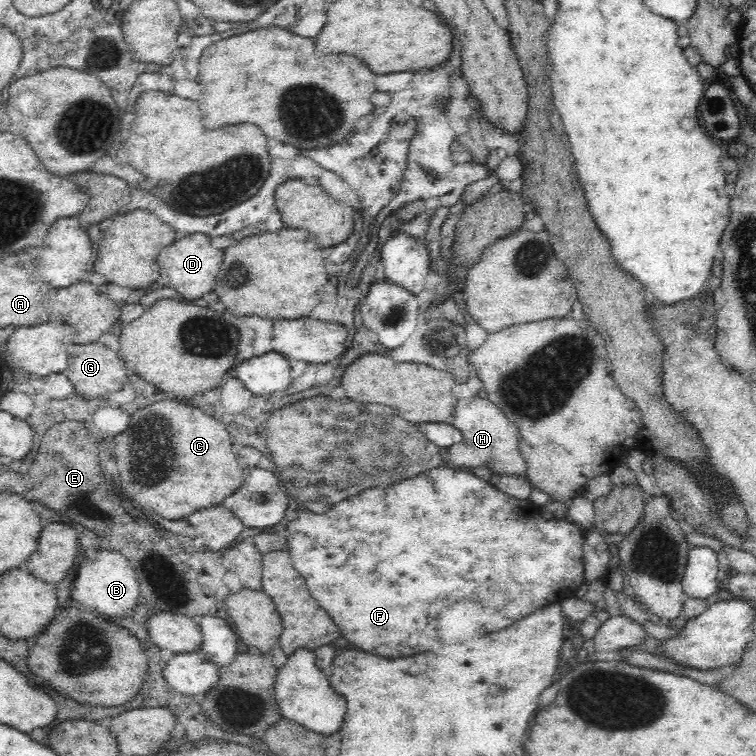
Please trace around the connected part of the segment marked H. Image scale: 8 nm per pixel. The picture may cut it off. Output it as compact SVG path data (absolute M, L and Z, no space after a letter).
M478 395L459 398L449 423L462 433L462 442L450 446L448 464L455 469L462 466L483 467L492 475L527 478L527 464L522 458L519 442L521 430L490 400Z

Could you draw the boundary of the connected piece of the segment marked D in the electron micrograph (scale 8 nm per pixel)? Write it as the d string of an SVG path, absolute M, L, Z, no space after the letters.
M201 233L190 234L166 246L158 256L158 266L169 279L168 287L174 288L184 300L196 300L202 294L213 291L222 268L222 250L214 250L208 236Z

